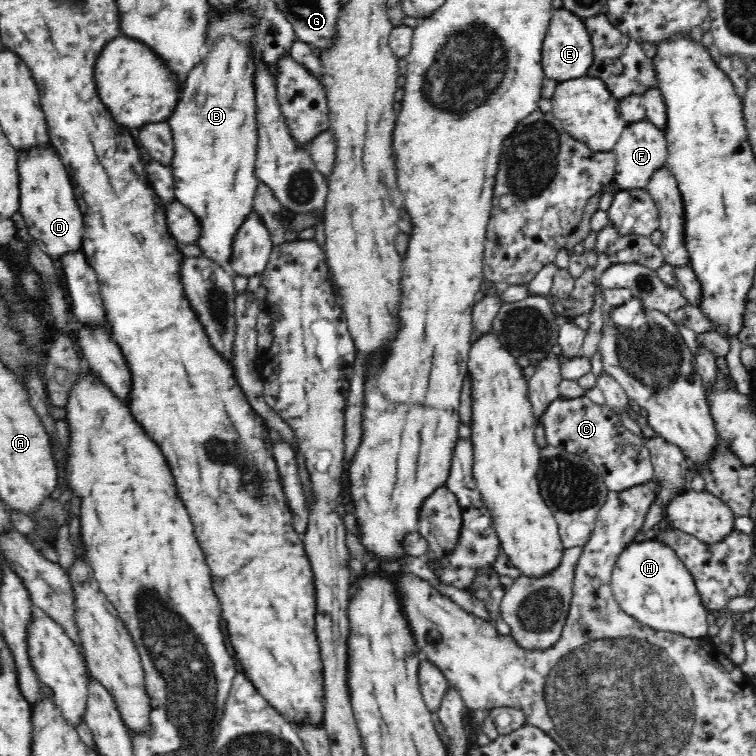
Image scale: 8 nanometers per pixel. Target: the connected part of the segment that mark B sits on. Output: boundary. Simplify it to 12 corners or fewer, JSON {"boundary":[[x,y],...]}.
{"boundary":[[210,12],[173,194],[229,269],[258,185],[254,22]]}

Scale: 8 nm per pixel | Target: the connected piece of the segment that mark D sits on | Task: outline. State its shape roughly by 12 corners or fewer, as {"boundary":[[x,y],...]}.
{"boundary":[[58,149],[17,150],[19,212],[52,258],[82,244]]}

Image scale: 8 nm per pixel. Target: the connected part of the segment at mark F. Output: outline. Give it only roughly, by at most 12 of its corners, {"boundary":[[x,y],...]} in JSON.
{"boundary":[[628,124],[613,148],[620,190],[646,189],[665,166],[665,131]]}

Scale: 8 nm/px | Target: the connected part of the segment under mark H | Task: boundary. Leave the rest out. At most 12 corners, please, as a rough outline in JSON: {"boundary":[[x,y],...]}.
{"boundary":[[632,543],[610,584],[642,626],[708,637],[709,610],[665,544]]}

